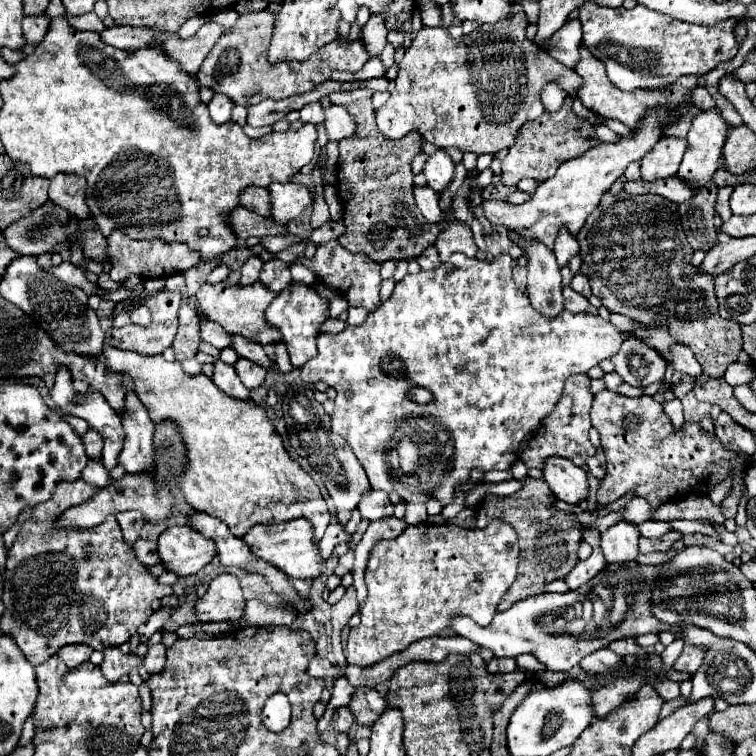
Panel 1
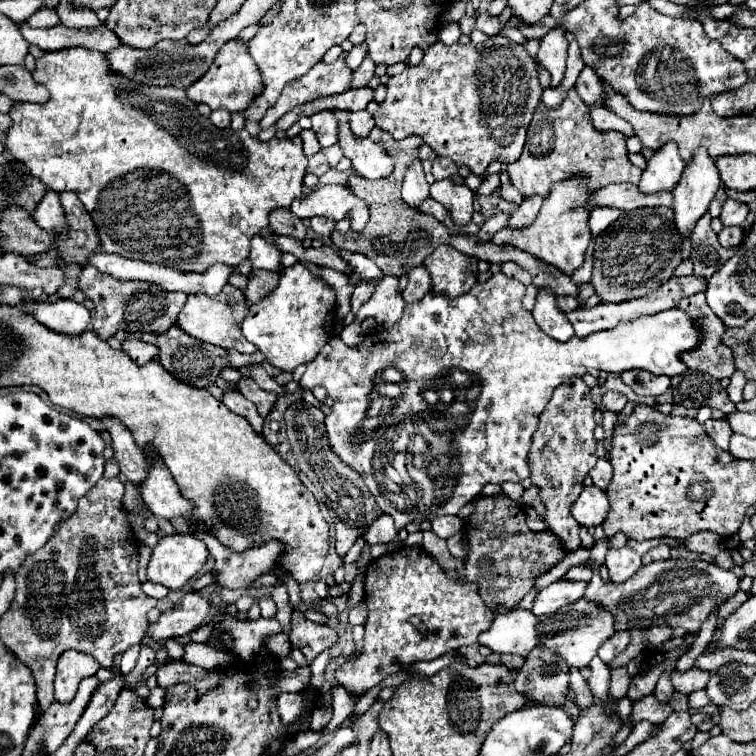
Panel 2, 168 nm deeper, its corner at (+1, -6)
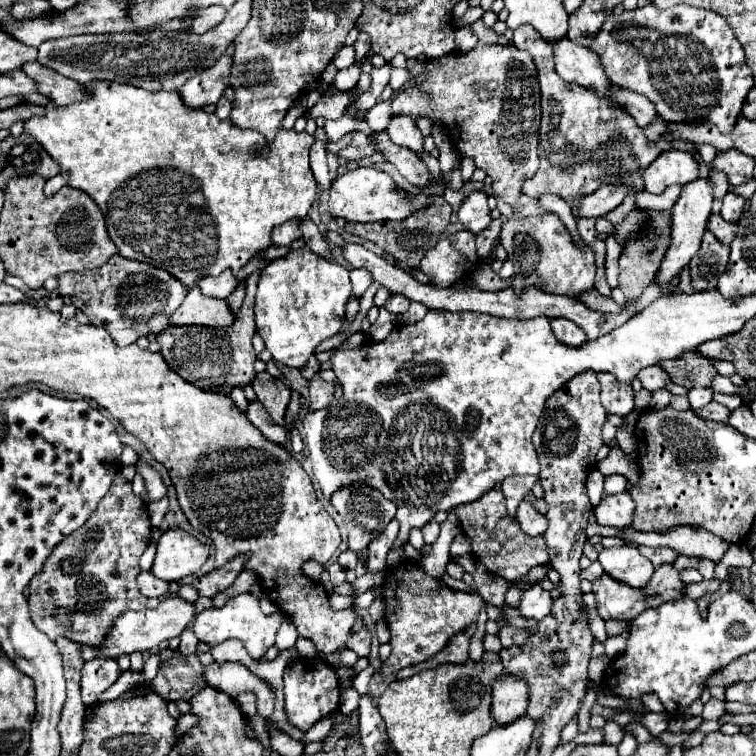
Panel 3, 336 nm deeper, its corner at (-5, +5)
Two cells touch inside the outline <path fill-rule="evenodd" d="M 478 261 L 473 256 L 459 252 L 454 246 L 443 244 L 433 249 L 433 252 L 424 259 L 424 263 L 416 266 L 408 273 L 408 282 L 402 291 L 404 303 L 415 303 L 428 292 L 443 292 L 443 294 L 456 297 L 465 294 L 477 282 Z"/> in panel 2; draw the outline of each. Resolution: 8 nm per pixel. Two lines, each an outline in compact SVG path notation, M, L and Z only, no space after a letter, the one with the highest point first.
M443 244L433 249L423 266L432 278L432 291L456 297L465 294L477 282L478 261L459 252L454 246Z
M420 264L408 273L408 282L402 291L404 303L415 303L424 294L432 291L432 278L428 269Z

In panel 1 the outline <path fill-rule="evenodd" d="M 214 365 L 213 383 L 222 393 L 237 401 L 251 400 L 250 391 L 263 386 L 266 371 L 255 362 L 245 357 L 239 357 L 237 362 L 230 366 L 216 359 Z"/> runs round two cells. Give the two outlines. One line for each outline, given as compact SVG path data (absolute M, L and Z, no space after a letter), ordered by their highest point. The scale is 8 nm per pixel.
M239 357L234 364L234 368L237 377L240 378L240 382L246 386L249 391L263 386L266 371L257 366L255 362L251 362L245 357Z
M216 359L214 365L213 383L222 393L228 394L230 398L237 401L251 400L249 389L240 382L240 378L235 373L234 365L223 363Z

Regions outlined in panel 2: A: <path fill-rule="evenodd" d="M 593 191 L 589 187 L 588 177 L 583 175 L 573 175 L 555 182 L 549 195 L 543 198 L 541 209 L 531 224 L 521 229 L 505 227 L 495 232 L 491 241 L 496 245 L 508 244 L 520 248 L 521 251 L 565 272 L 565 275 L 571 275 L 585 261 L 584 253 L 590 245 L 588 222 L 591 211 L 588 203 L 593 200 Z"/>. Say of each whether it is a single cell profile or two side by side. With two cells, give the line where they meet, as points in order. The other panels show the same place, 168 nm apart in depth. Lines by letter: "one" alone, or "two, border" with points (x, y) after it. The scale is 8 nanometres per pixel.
A: one

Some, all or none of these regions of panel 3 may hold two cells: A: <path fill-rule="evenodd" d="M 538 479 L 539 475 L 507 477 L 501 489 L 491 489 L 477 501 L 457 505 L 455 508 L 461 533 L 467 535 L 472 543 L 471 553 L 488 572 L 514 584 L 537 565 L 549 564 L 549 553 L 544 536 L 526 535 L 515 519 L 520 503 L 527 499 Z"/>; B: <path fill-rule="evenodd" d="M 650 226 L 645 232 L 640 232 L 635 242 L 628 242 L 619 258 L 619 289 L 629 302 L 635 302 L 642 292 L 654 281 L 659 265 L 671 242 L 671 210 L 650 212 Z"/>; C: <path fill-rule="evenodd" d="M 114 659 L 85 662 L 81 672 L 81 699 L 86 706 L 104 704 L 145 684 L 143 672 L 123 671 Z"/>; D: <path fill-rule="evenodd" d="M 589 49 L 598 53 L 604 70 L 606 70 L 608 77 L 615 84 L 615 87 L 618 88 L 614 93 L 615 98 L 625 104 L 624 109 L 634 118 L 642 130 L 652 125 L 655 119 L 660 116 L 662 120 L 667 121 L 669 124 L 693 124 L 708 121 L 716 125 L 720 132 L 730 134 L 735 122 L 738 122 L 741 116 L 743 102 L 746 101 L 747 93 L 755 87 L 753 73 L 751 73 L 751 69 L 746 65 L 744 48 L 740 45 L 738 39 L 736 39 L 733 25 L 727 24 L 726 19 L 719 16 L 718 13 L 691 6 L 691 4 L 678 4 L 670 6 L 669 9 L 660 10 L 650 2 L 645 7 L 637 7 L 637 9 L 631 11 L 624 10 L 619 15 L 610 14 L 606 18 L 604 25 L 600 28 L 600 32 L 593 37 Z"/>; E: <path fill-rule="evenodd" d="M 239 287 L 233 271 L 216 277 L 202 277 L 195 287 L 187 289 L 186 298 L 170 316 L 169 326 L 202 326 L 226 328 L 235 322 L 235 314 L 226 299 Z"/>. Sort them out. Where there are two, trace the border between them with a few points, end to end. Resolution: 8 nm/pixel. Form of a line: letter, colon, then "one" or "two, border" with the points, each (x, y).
A: two, border (501, 489), (503, 509), (509, 516), (514, 518)
B: one
C: two, border (123, 671), (97, 698), (97, 702)
D: two, border (618, 88), (625, 87), (634, 93), (644, 95), (654, 106), (658, 116)
E: two, border (195, 286), (208, 296), (225, 300)

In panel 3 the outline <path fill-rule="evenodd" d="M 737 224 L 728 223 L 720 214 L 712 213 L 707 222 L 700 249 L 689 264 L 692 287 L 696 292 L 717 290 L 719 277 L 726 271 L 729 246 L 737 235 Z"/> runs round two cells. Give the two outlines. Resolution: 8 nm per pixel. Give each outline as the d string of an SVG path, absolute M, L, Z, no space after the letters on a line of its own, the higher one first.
M712 213L707 222L707 231L714 234L715 239L723 245L730 246L737 235L737 224L728 223L720 214Z
M710 231L704 233L700 249L689 264L692 287L696 292L717 290L719 277L726 271L729 246L719 243Z

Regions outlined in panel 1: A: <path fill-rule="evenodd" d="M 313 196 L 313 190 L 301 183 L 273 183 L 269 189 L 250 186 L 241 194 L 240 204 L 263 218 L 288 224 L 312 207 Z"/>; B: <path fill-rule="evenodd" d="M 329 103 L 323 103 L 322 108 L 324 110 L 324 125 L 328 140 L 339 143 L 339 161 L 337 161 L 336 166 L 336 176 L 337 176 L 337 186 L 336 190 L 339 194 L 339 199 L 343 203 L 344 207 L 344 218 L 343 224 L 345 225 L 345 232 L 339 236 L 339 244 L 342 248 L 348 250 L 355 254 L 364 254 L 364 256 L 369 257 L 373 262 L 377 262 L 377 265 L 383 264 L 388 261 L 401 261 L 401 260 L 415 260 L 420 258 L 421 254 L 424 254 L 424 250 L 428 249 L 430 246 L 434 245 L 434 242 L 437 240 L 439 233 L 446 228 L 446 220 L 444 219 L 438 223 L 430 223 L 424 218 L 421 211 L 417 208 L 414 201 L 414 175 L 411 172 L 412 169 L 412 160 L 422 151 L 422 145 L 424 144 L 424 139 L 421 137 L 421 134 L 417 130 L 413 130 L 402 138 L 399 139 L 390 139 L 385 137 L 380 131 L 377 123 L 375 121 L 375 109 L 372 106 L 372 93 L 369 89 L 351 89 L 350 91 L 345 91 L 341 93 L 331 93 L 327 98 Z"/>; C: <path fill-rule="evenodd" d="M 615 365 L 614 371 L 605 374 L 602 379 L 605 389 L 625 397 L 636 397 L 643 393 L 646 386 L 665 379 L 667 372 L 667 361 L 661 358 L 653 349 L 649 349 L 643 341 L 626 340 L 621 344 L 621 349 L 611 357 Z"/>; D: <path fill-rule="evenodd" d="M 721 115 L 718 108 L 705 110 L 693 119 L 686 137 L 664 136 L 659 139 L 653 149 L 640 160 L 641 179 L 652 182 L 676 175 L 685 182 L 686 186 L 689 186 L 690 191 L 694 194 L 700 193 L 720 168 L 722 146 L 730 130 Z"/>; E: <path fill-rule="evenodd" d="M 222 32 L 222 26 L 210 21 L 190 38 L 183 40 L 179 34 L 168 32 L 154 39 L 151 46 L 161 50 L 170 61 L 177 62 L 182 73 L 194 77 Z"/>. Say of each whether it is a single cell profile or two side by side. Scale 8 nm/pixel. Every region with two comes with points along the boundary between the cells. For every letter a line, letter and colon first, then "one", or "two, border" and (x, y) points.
A: two, border (268, 189), (271, 196), (272, 217)
B: two, border (329, 103), (335, 102), (342, 105), (356, 123), (355, 134), (338, 142)
C: two, border (613, 371), (627, 383), (642, 388)
D: two, border (686, 137), (686, 148), (676, 175)
E: one

